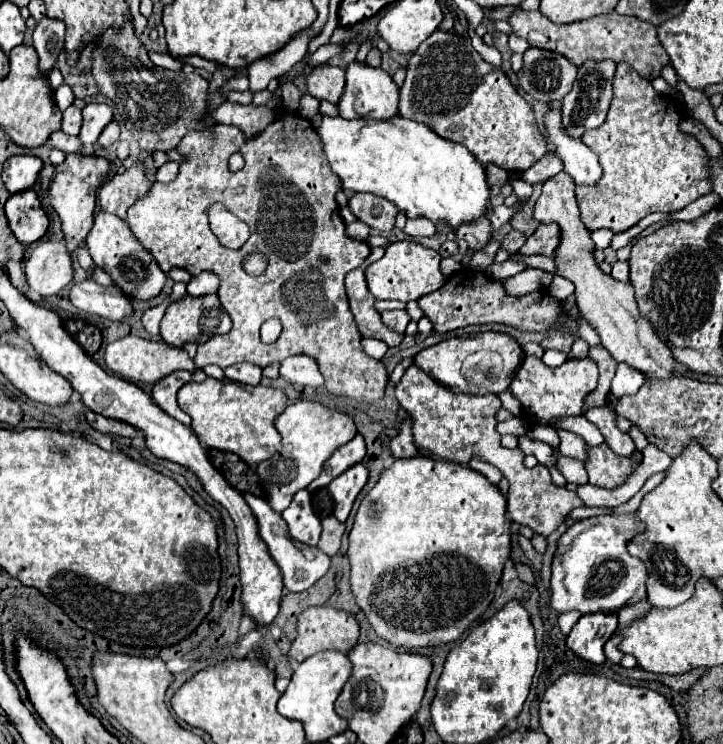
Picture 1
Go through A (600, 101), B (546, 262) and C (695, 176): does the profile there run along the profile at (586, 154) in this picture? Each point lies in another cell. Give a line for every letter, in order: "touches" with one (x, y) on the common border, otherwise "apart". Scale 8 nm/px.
A: touches (566, 129)
B: apart
C: touches (598, 164)

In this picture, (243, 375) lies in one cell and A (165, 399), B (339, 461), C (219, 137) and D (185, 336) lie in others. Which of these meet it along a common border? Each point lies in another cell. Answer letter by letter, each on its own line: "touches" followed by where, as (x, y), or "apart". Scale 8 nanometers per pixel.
A: apart
B: apart
C: touches (244, 361)
D: apart

